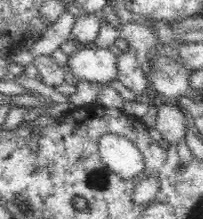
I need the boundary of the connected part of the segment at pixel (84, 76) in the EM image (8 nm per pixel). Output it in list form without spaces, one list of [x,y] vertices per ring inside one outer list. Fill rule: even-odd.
[[[109,48],[77,51],[67,65],[70,80],[110,83],[118,79],[117,56]]]

